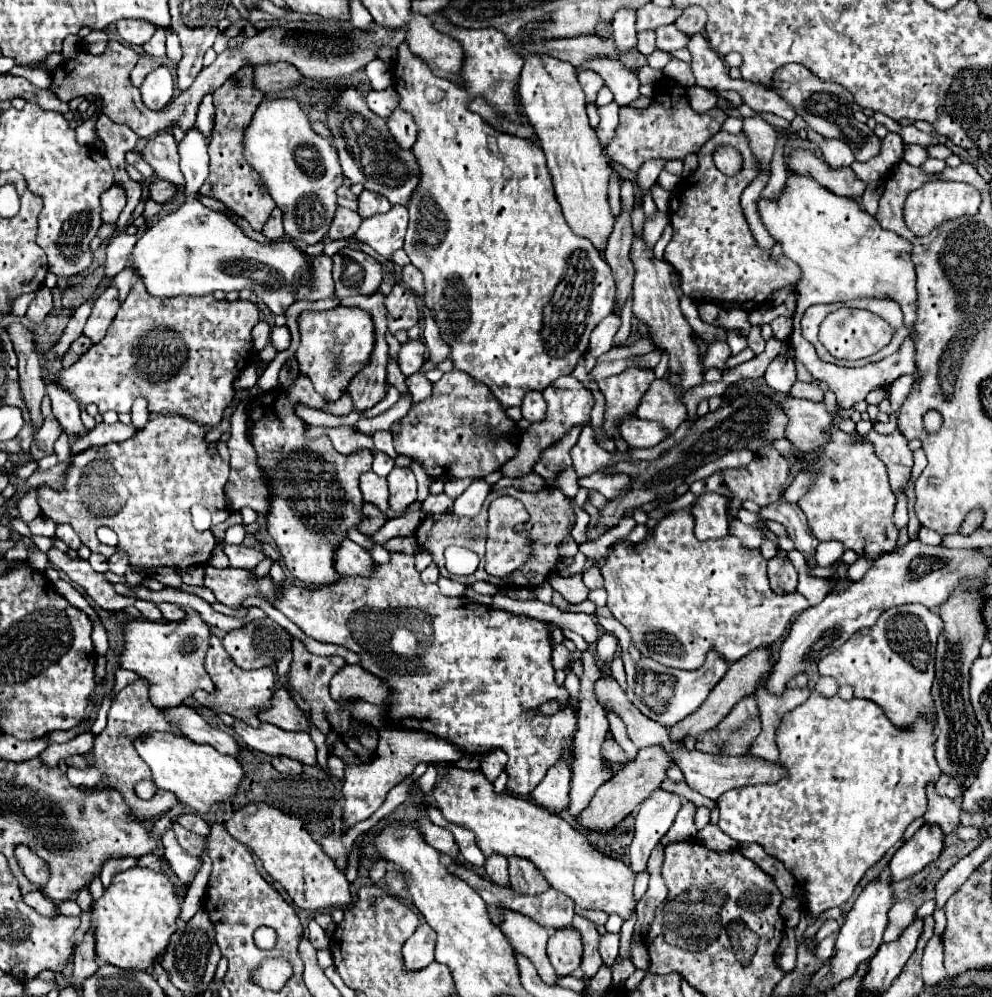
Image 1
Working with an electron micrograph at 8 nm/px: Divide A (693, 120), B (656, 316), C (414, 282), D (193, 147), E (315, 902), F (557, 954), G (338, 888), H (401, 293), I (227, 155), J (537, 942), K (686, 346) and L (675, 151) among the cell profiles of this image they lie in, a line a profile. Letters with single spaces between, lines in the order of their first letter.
A L
B K
C
D
E G
F
H
I
J

